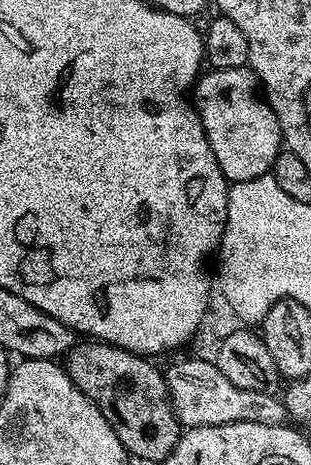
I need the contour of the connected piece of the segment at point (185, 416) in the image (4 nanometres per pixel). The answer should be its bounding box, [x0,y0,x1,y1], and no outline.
[164,359,289,429]

